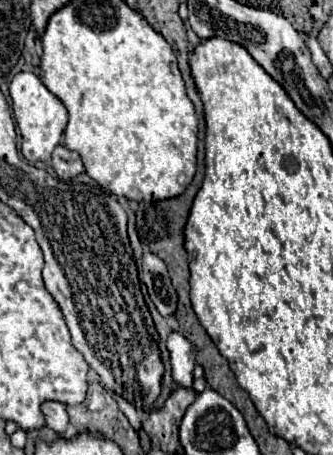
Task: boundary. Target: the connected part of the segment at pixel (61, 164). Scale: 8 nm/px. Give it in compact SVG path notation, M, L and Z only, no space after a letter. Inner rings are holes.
M65 145L55 147L53 157L51 157L51 165L53 165L57 177L63 179L63 181L69 181L69 179L73 179L75 175L83 173L83 163L81 163L79 153L67 149Z

